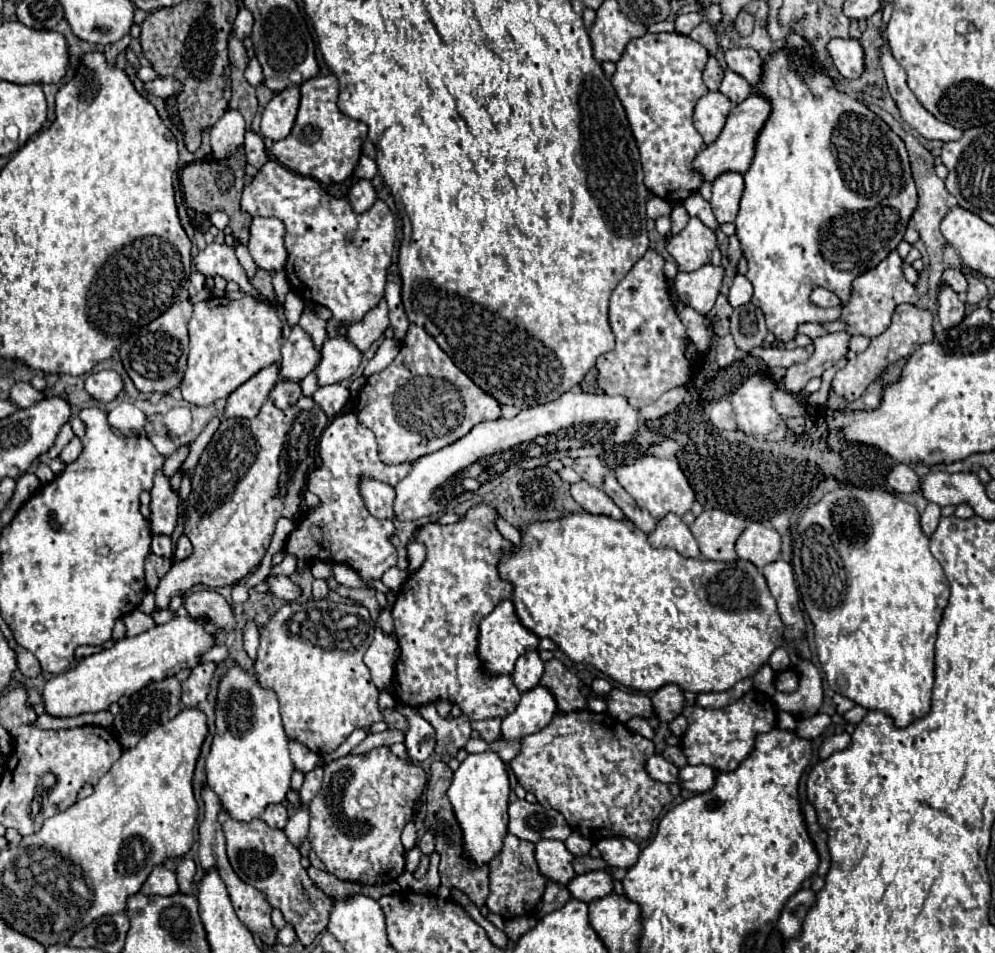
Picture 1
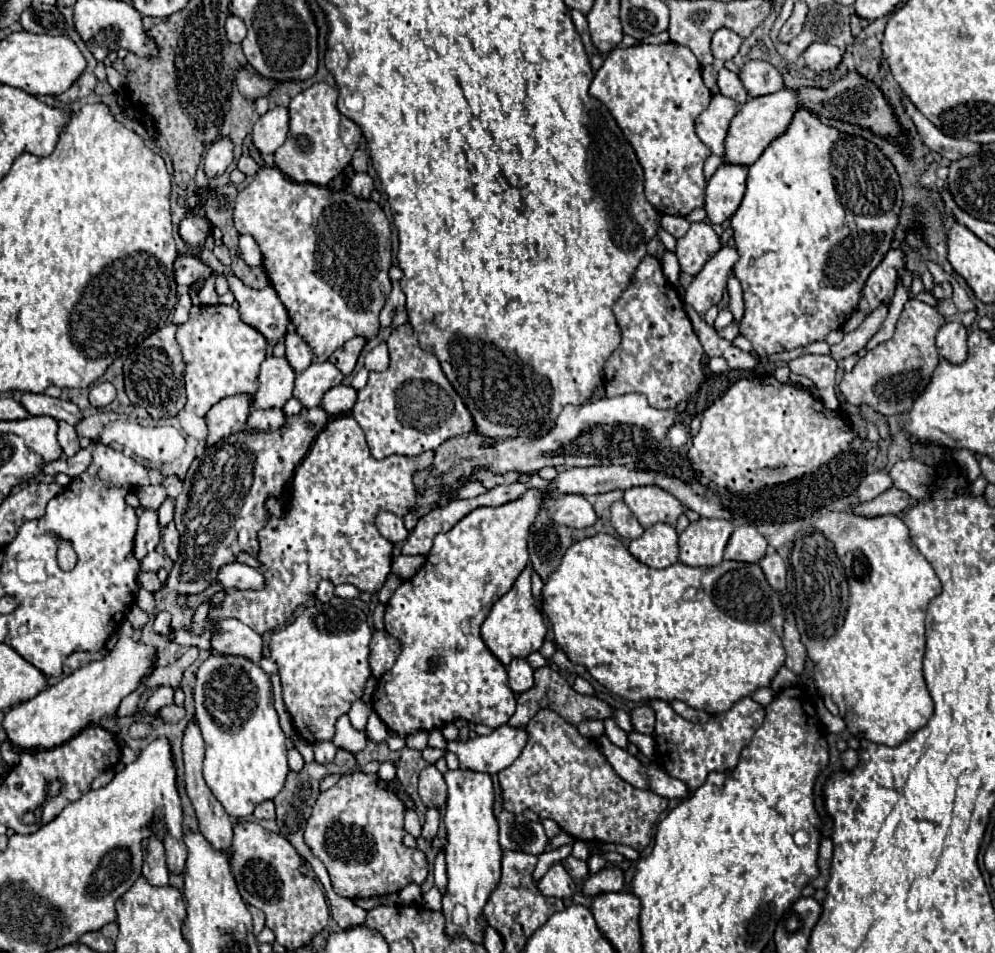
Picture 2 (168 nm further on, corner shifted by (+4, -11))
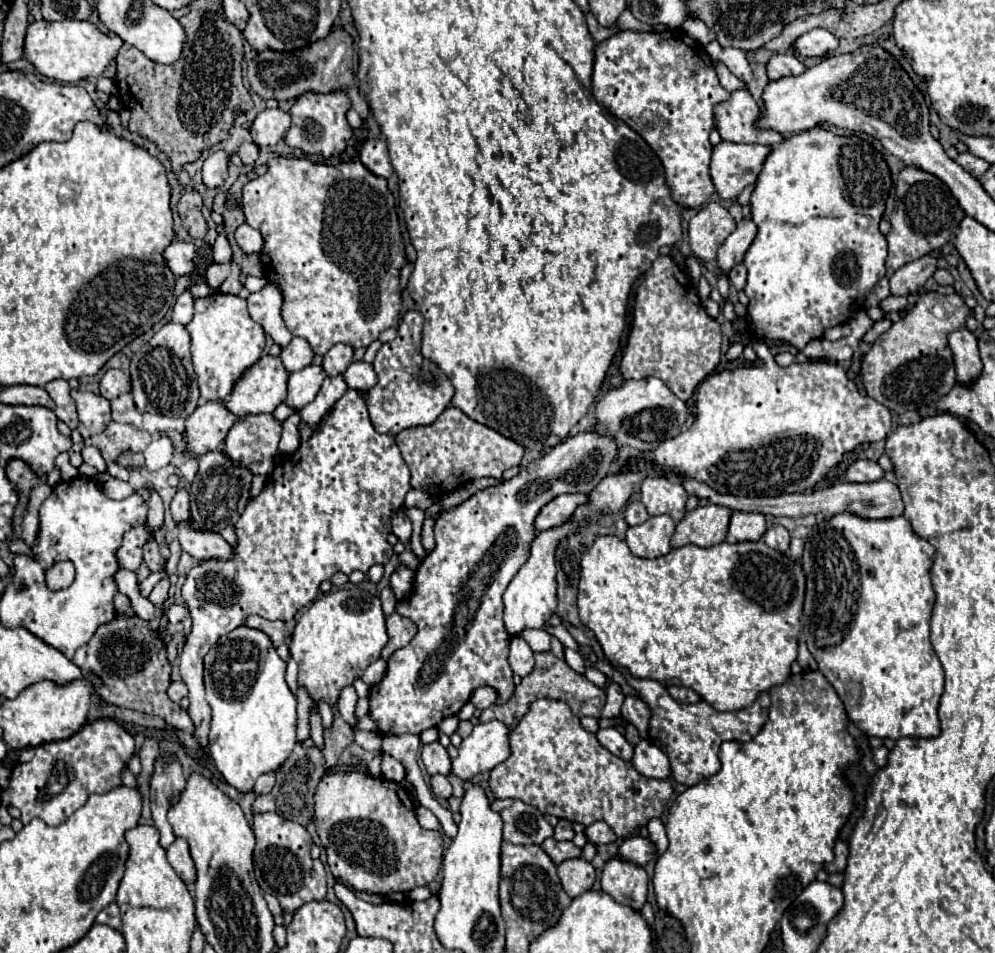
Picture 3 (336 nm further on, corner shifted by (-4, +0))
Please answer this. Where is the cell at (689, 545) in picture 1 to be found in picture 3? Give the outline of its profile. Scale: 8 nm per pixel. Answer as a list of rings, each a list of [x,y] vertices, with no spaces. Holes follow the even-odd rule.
[[[657,515],[647,519],[643,525],[629,527],[625,533],[625,543],[629,545],[635,557],[655,559],[667,555],[671,551],[671,535],[675,531],[675,523],[669,515]]]

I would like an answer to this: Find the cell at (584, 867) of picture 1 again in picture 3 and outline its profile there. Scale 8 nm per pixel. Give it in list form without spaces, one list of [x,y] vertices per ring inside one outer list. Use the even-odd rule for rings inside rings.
[[[549,837],[541,843],[541,847],[543,847],[543,851],[547,851],[547,855],[553,859],[555,865],[559,865],[567,859],[581,857],[581,849],[577,845],[573,845],[573,841],[555,841],[553,837]]]

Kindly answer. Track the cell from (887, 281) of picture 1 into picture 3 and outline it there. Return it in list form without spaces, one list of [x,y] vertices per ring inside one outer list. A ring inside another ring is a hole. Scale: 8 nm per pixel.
[[[917,167],[901,169],[897,187],[895,187],[895,207],[889,217],[889,223],[891,223],[891,231],[887,233],[889,255],[885,261],[887,277],[893,275],[905,263],[915,261],[917,257],[923,257],[929,251],[941,249],[949,241],[951,229],[953,227],[955,231],[959,229],[959,223],[963,217],[965,217],[965,211],[961,209],[959,201],[953,197],[949,187],[941,179]]]

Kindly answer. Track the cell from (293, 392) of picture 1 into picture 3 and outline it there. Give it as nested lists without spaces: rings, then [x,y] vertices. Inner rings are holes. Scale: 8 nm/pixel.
[[[267,413],[267,415],[247,415],[247,419],[239,419],[239,423],[229,429],[221,451],[235,465],[249,469],[253,475],[267,477],[271,473],[271,467],[275,467],[275,459],[279,457],[279,449],[277,449],[279,427],[281,427],[281,423],[271,413]]]

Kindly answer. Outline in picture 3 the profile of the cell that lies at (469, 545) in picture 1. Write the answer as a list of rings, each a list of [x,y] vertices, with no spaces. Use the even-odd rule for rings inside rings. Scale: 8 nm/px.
[[[595,429],[567,437],[543,457],[529,463],[513,479],[495,487],[485,487],[453,509],[443,509],[435,521],[435,549],[421,561],[415,587],[409,601],[397,603],[397,613],[409,617],[417,625],[415,637],[397,649],[389,661],[385,677],[369,691],[369,717],[377,725],[377,735],[419,735],[425,729],[437,727],[445,717],[457,715],[477,687],[489,685],[497,691],[497,703],[511,697],[513,671],[507,663],[509,633],[503,623],[503,591],[515,577],[515,571],[527,561],[527,551],[535,539],[535,515],[551,499],[563,493],[591,493],[605,475],[611,473],[619,447],[615,439],[601,435]]]

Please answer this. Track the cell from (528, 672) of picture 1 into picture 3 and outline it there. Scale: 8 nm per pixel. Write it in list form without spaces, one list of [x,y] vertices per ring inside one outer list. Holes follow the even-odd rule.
[[[513,637],[509,645],[509,665],[513,673],[517,673],[519,677],[529,675],[533,671],[533,663],[535,659],[533,659],[533,651],[529,649],[529,645],[523,639]]]

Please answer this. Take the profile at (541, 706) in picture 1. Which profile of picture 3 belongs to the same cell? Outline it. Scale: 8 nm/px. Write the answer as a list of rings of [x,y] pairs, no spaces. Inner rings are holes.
[[[489,721],[489,723],[479,723],[473,727],[471,735],[463,739],[463,743],[459,745],[459,755],[451,761],[451,773],[463,781],[473,779],[477,773],[483,771],[491,771],[493,767],[497,767],[499,763],[503,763],[507,759],[509,751],[509,743],[507,743],[507,735],[509,735],[511,727],[507,727],[505,723],[499,721]]]

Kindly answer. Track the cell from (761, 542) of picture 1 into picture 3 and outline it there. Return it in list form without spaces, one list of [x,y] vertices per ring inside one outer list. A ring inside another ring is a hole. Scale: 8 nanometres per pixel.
[[[733,511],[731,523],[727,531],[727,543],[739,543],[739,541],[755,541],[763,537],[763,531],[767,531],[765,517],[759,513],[743,513]]]

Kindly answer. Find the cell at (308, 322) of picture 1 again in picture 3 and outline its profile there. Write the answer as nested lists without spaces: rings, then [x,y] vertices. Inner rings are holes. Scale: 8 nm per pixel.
[[[293,337],[289,347],[285,347],[281,351],[281,361],[283,361],[283,367],[293,373],[293,371],[299,371],[307,365],[311,365],[311,359],[313,359],[313,351],[309,347],[309,343],[305,339],[299,339],[299,337]]]

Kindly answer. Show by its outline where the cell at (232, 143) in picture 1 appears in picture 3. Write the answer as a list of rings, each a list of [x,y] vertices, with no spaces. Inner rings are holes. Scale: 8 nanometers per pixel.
[[[225,151],[211,153],[203,163],[203,183],[205,183],[205,187],[209,187],[209,189],[221,187],[227,179],[227,165],[229,165],[229,155]]]

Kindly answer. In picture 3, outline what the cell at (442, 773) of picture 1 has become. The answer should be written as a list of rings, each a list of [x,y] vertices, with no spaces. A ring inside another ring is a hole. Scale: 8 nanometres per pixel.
[[[439,741],[423,745],[421,759],[423,759],[429,775],[435,775],[435,773],[449,775],[449,771],[451,771],[451,759],[447,755],[447,749]]]

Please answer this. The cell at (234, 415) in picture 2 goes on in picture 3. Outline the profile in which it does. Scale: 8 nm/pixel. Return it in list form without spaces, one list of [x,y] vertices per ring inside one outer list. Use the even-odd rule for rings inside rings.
[[[209,401],[199,405],[185,419],[185,455],[197,457],[209,451],[217,451],[233,423],[235,415],[223,411],[223,403]]]

